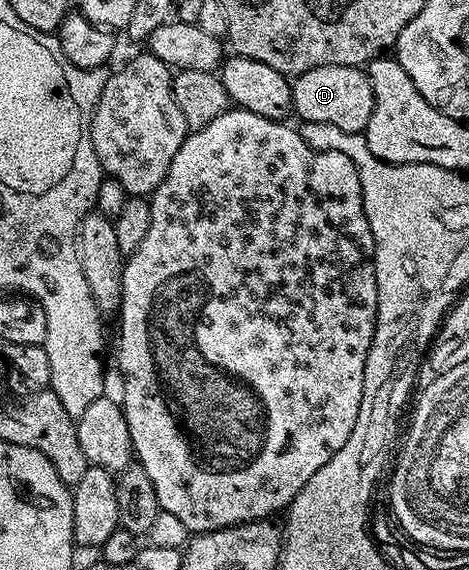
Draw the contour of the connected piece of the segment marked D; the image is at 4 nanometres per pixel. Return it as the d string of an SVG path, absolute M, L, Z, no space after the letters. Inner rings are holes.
M322 65L295 76L291 84L292 109L297 116L301 115L304 123L322 121L355 135L368 128L370 113L374 113L374 89L367 70L346 65Z

